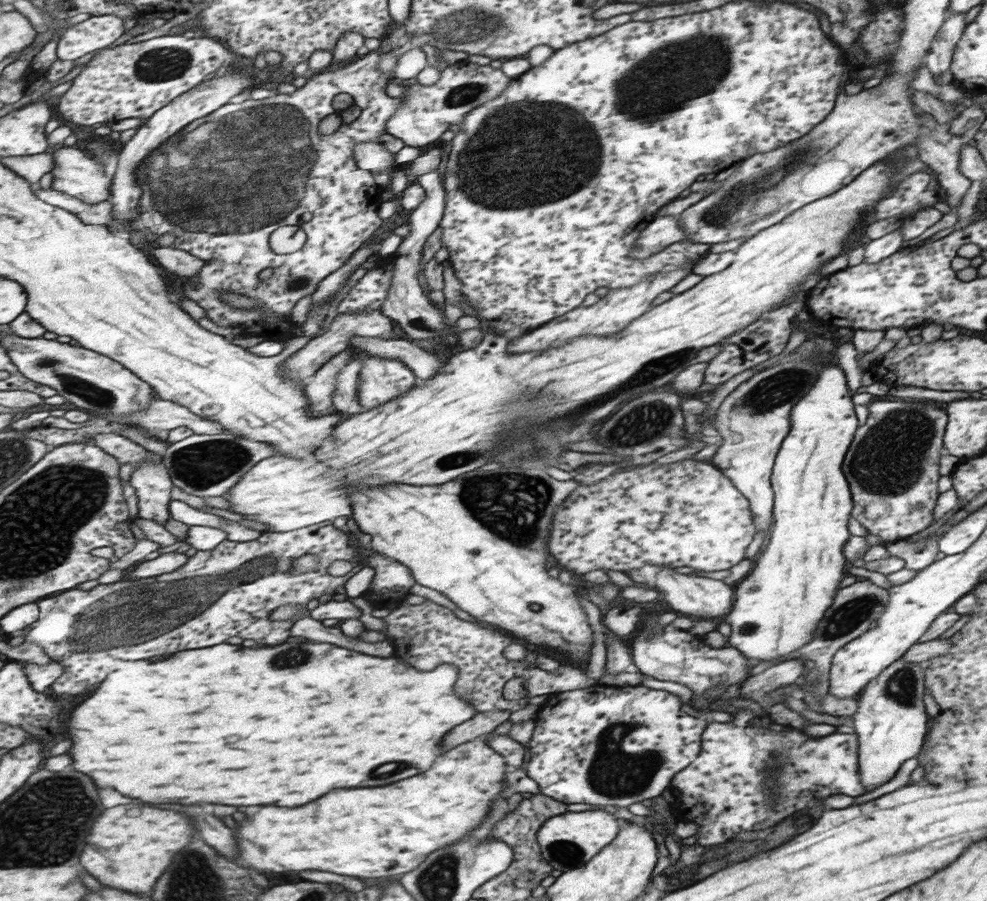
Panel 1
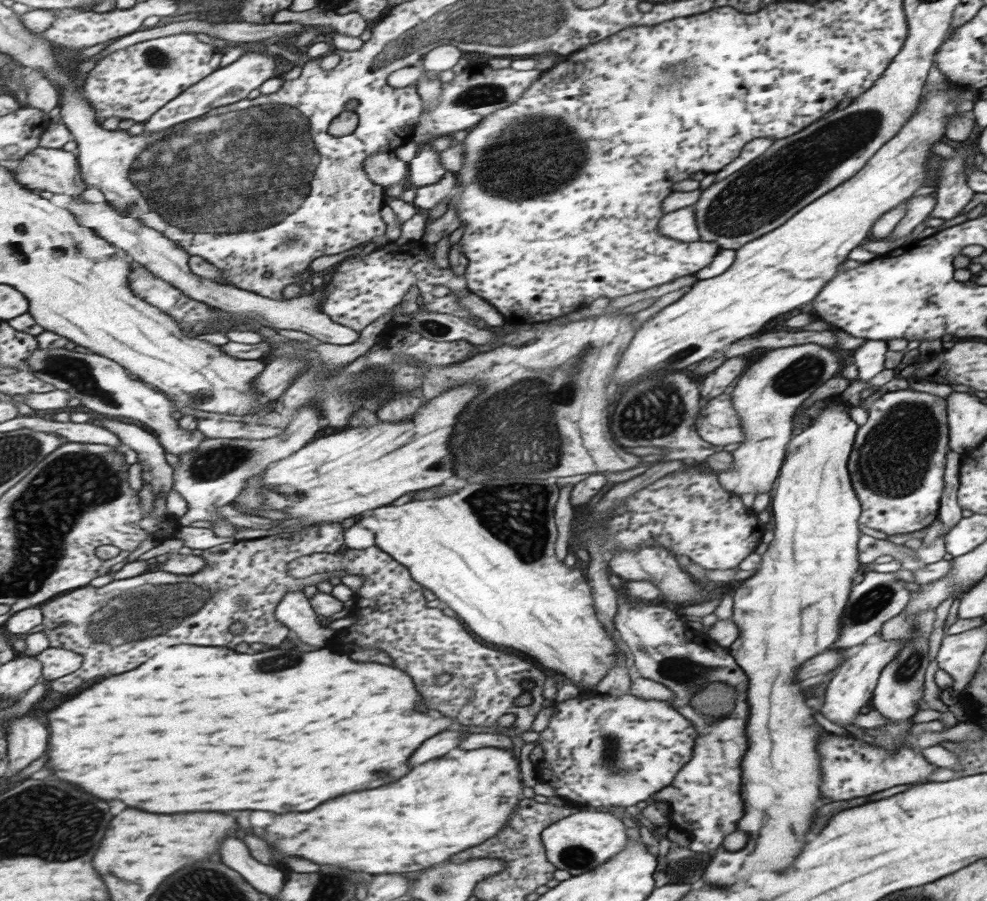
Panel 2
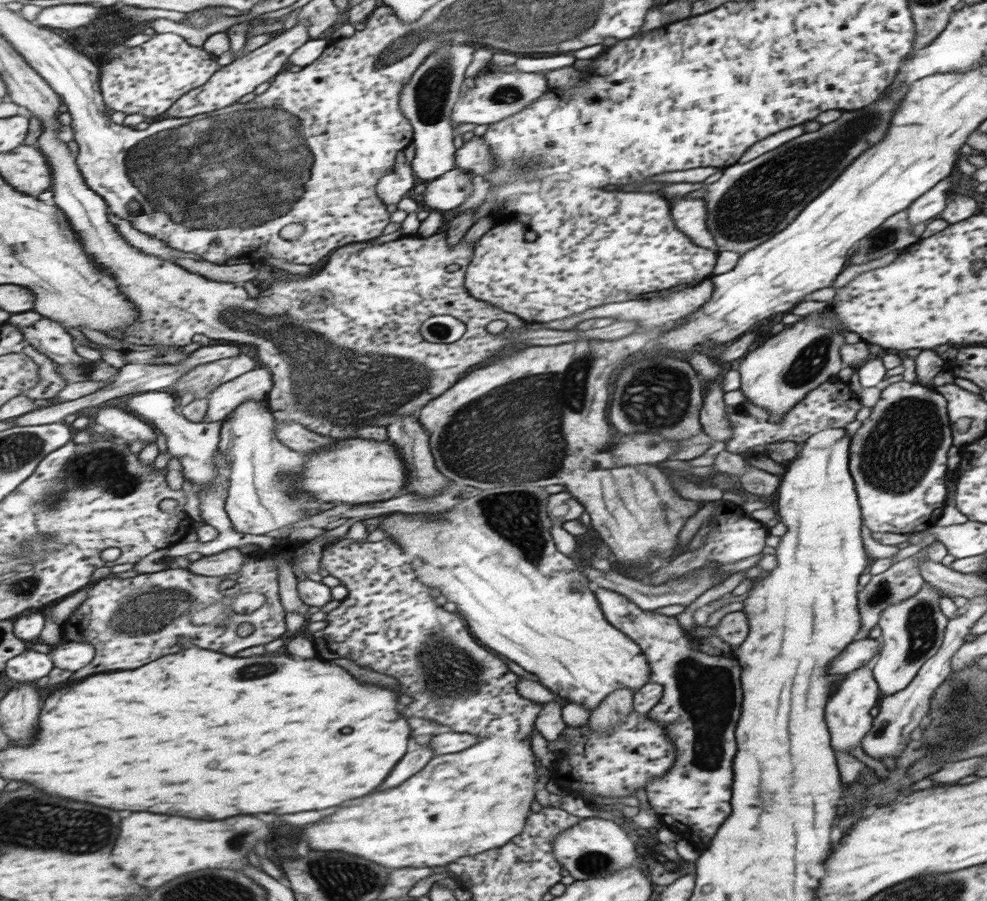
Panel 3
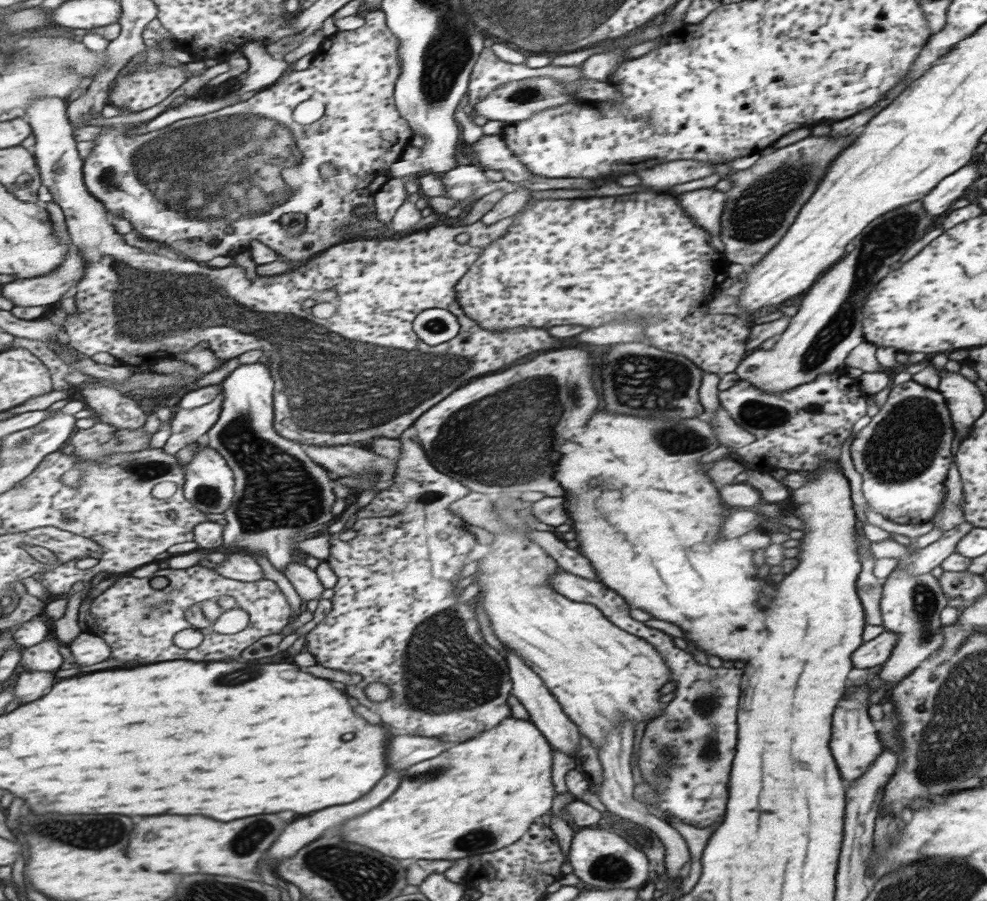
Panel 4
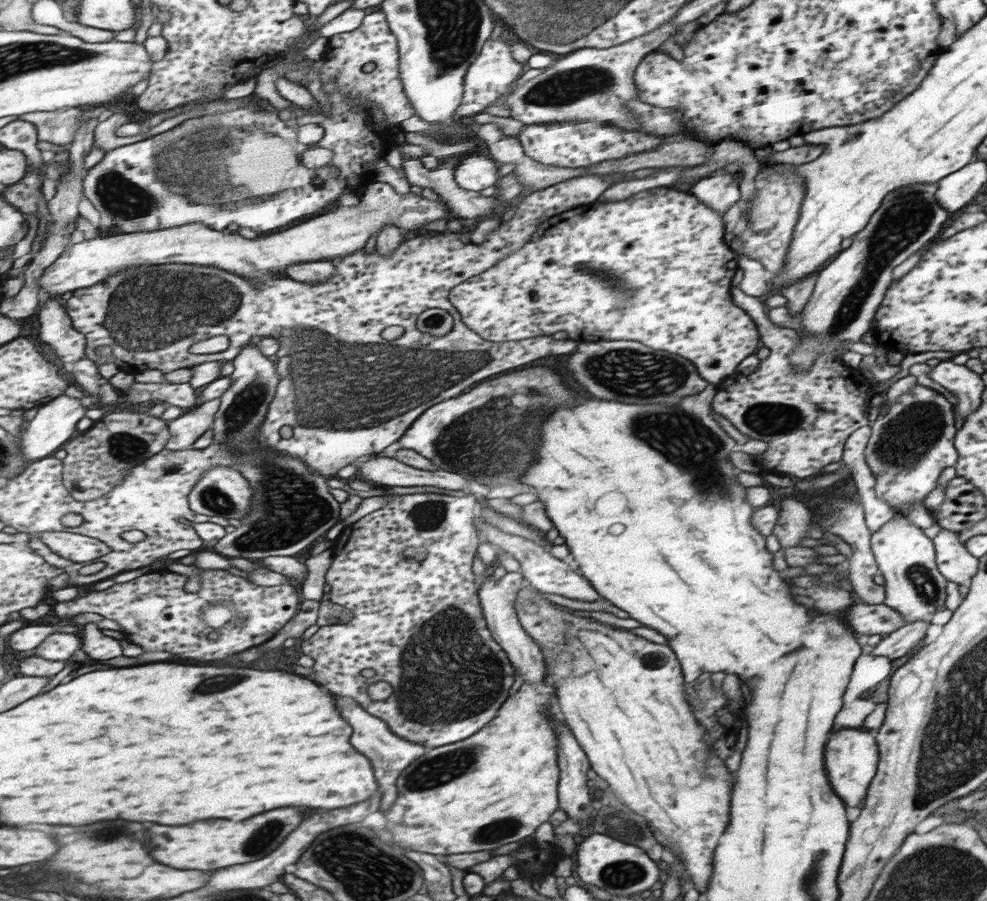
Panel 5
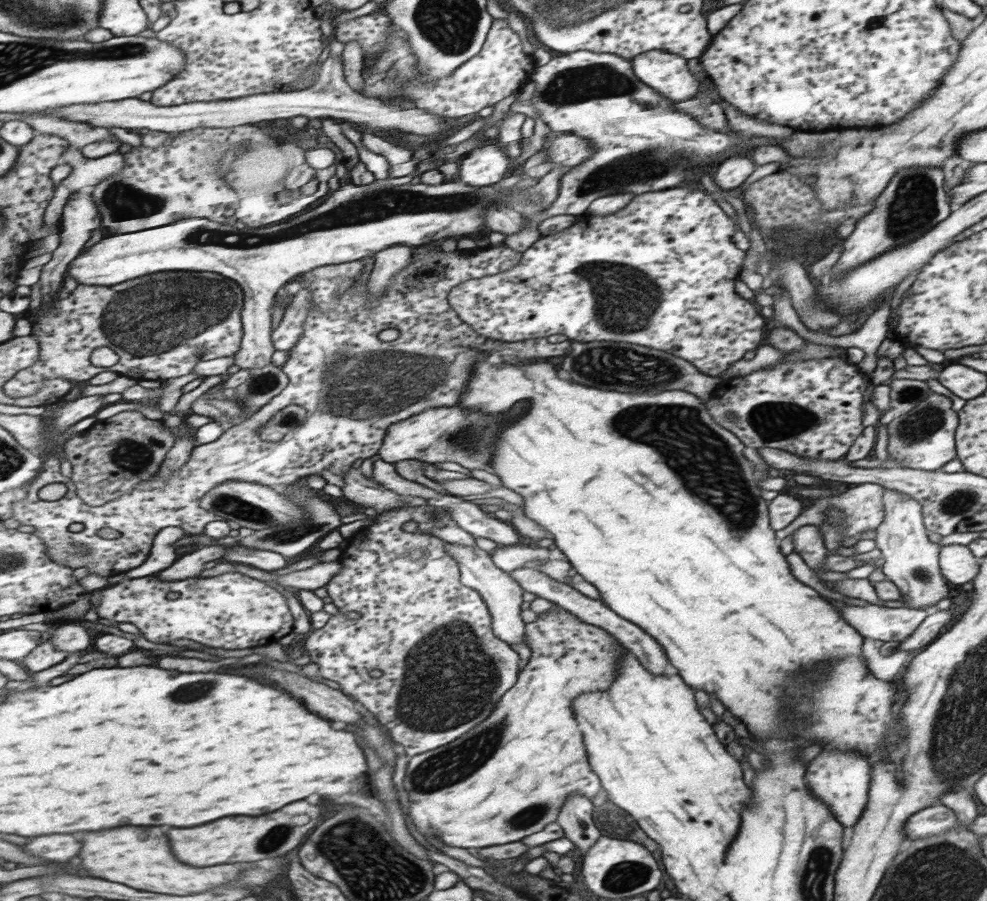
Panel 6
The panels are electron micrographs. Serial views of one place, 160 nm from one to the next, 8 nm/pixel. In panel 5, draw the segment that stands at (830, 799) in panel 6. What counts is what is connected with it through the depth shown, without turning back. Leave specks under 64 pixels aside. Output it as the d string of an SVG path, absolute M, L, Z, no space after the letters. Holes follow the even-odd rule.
M837 730L829 740L829 748L825 748L824 768L829 768L828 783L833 784L832 791L841 796L841 800L845 800L845 806L858 806L867 795L871 778L875 778L873 770L878 763L875 741L871 735L867 736L865 731Z

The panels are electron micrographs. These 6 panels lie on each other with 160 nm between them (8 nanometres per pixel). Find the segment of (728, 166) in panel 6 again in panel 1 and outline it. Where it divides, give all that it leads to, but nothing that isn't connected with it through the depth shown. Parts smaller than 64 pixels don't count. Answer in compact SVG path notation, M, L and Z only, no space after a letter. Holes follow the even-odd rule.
M659 215L645 225L645 230L636 243L636 246L639 245L640 248L634 248L631 255L639 264L645 257L654 255L670 244L679 243L682 240L684 240L684 232L681 230L677 217Z

